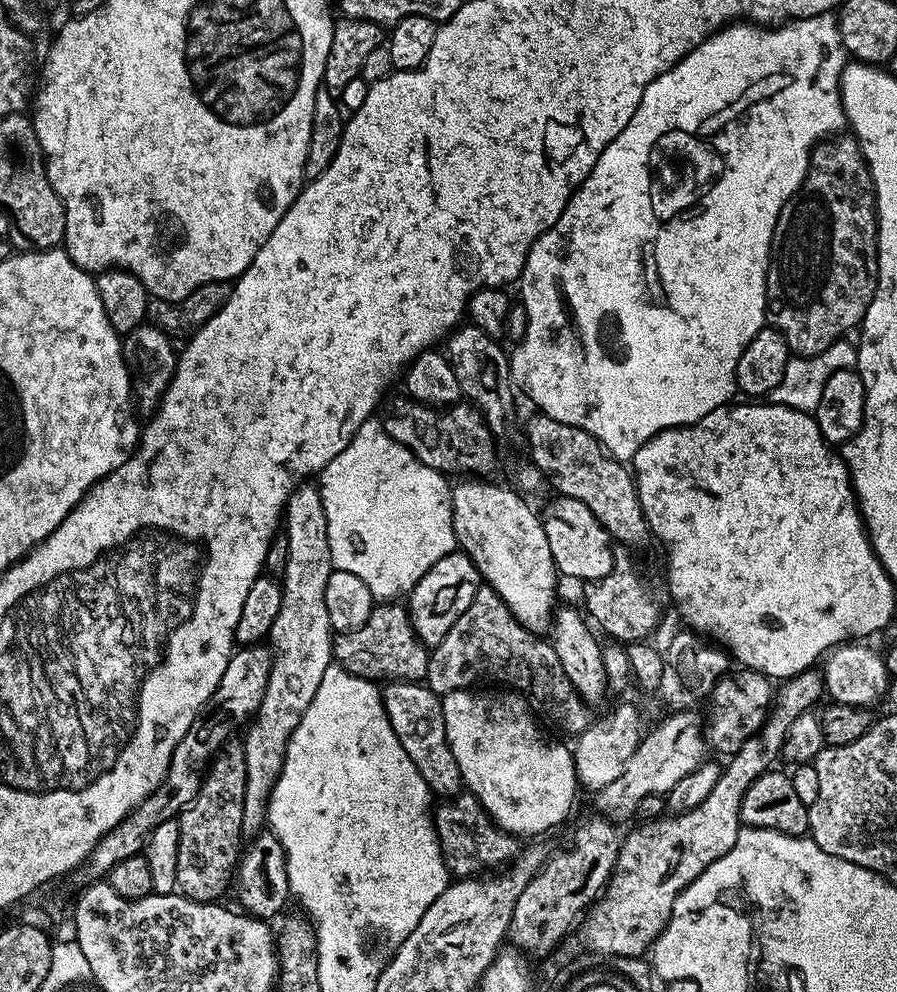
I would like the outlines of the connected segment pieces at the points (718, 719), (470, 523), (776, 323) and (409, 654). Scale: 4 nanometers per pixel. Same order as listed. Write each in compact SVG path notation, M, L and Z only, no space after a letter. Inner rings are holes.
M732 670L727 676L721 678L710 690L712 696L708 700L708 716L706 712L706 723L704 725L704 738L709 749L716 752L725 752L731 754L738 751L742 742L746 742L750 737L760 731L768 719L768 710L772 707L774 699L774 684L769 677L764 676L761 672L749 672L747 670Z
M464 480L452 488L456 543L480 571L481 581L500 595L520 625L544 634L549 631L558 604L556 563L550 554L543 519L519 491L509 488L488 480Z
M840 134L835 138L825 139L817 143L812 150L812 163L808 165L808 173L800 189L782 206L782 214L778 214L778 222L772 231L772 259L768 265L768 311L766 320L771 327L786 338L789 353L797 356L813 356L835 340L841 339L846 330L857 327L863 321L866 310L874 298L876 275L878 274L878 258L876 257L876 193L872 191L872 179L868 173L868 164L860 152L860 146L848 134Z
M400 602L377 603L364 625L335 637L332 655L339 667L373 682L420 682L428 675L429 649L416 637L408 609Z

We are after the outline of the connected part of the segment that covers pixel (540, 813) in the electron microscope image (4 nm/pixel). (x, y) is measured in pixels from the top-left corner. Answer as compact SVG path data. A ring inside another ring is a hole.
M454 690L450 694L446 694L442 698L442 714L446 718L446 738L450 742L450 750L454 750L454 758L458 758L458 766L460 773L464 779L463 787L472 795L477 796L480 805L492 816L492 821L497 826L503 828L504 831L512 833L517 838L525 838L524 836L540 836L543 832L548 832L551 828L556 828L568 815L572 812L572 803L576 800L576 792L578 793L578 785L576 783L576 767L574 766L574 758L572 757L572 749L566 743L560 740L552 741L550 737L544 736L545 729L538 723L538 717L532 710L531 704L524 699L518 692L511 690L496 690L500 692L476 692L480 690Z

